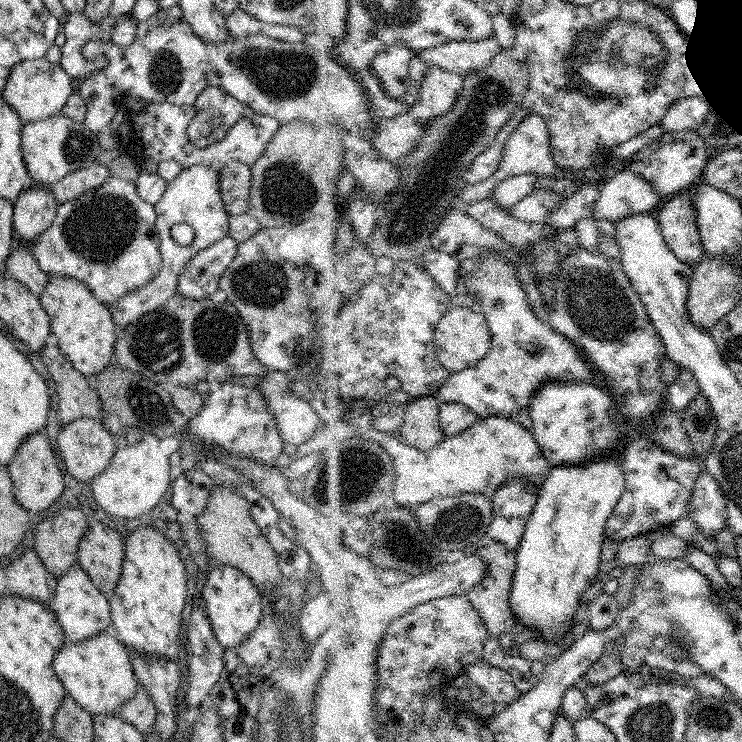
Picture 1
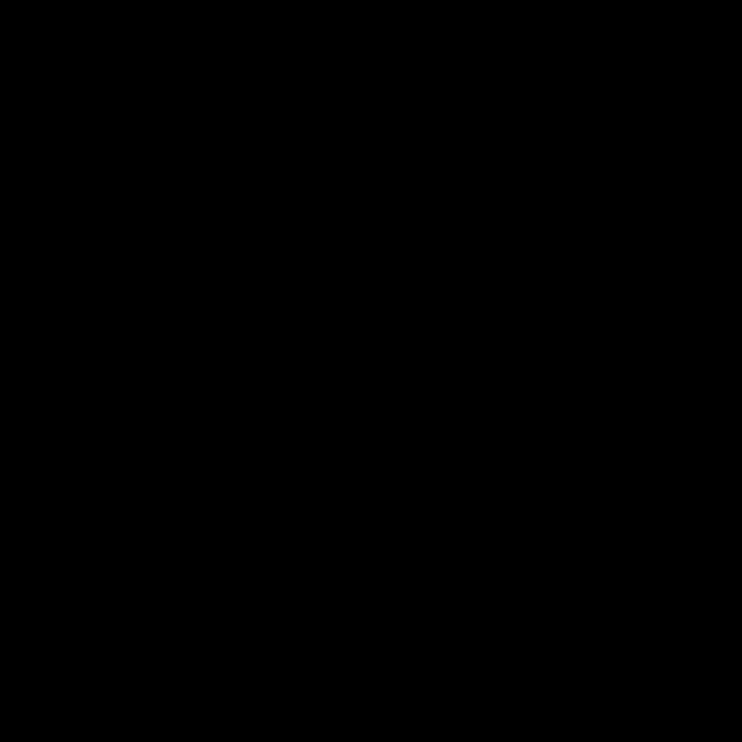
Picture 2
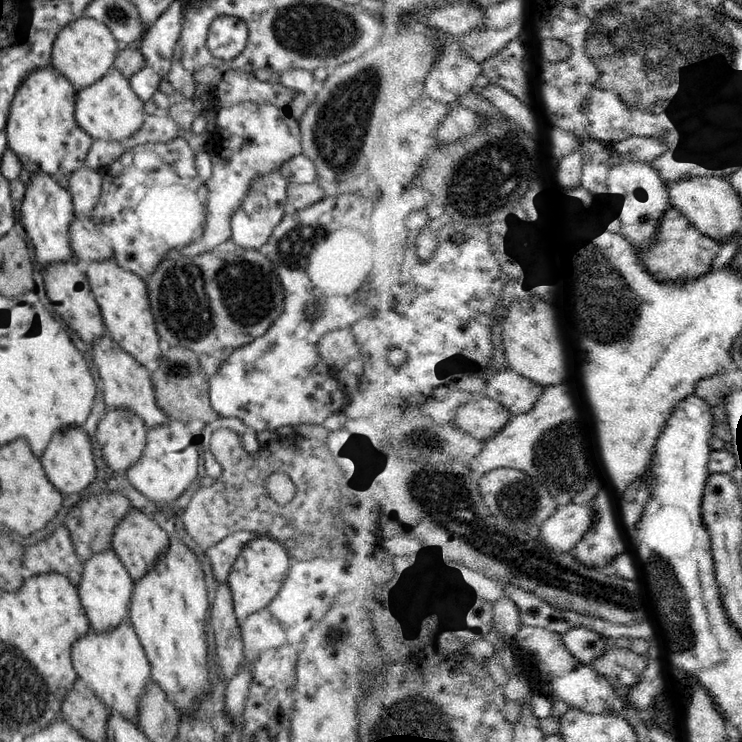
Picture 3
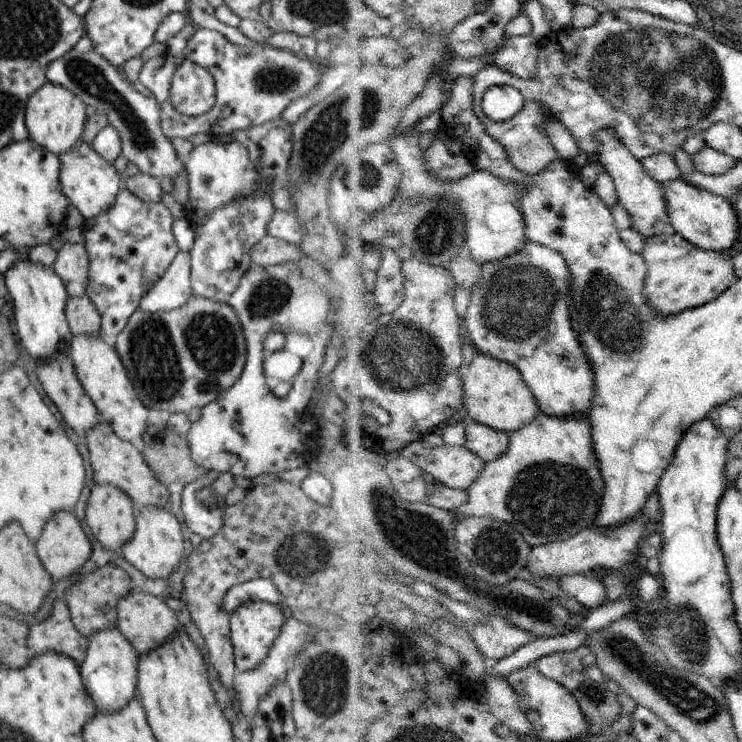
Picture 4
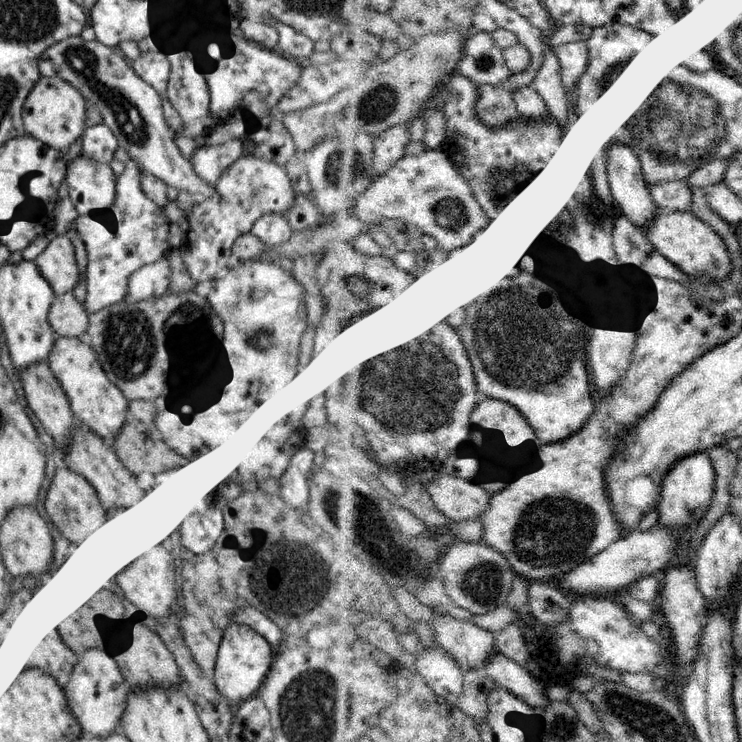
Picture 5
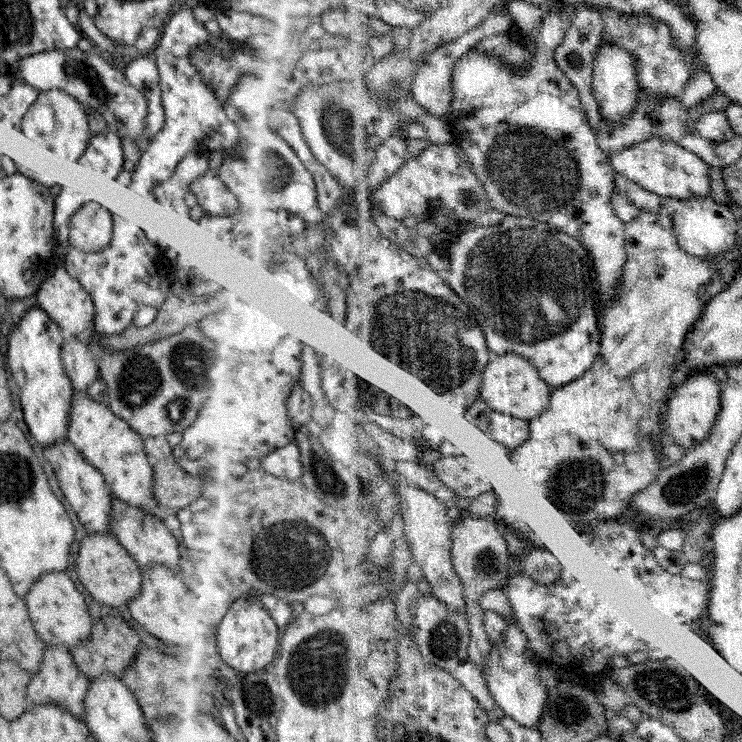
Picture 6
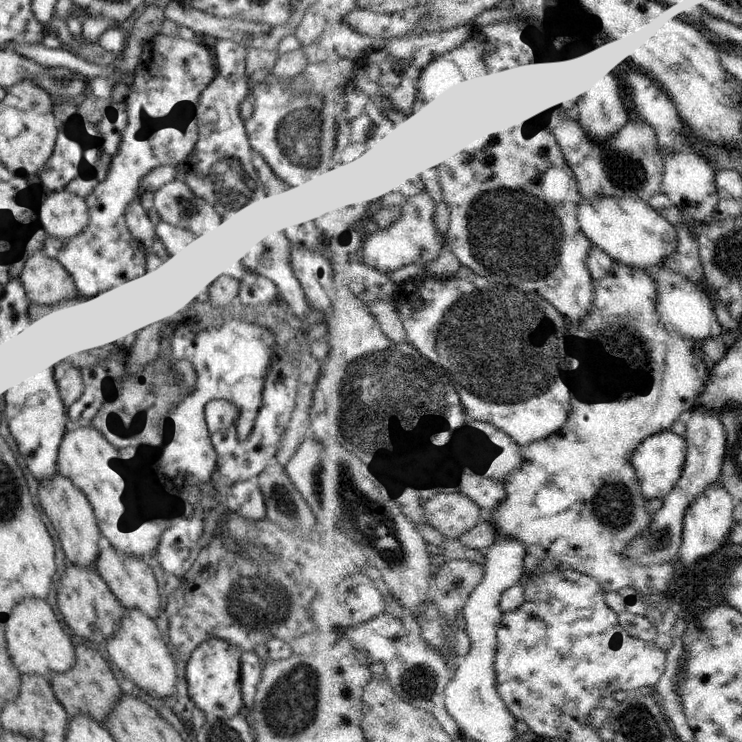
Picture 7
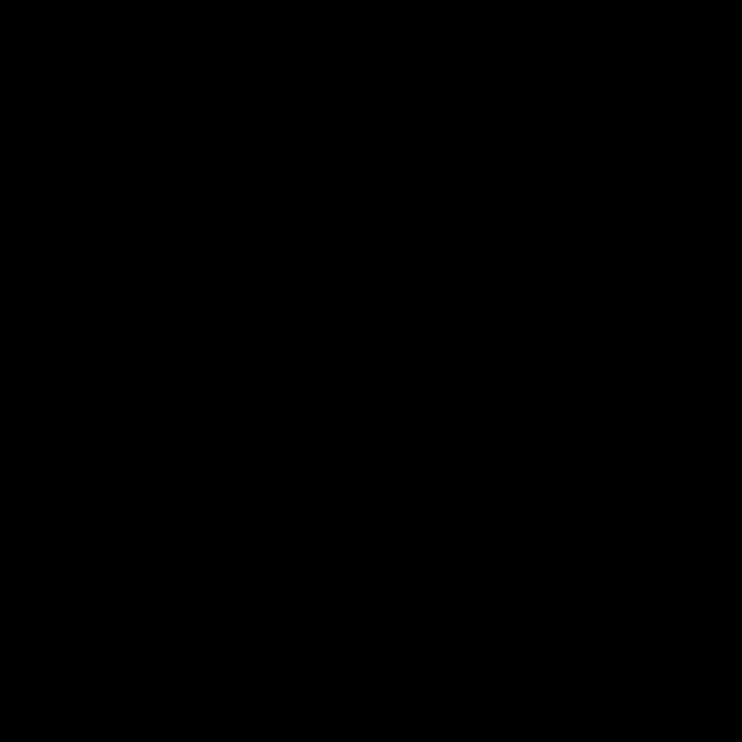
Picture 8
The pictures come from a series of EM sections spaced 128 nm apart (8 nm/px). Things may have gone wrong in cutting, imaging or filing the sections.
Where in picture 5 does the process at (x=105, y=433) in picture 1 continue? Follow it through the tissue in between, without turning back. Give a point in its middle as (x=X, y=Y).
(x=72, y=504)

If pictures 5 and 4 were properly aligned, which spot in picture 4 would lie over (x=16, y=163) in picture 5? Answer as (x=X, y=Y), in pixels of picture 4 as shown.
(x=17, y=177)

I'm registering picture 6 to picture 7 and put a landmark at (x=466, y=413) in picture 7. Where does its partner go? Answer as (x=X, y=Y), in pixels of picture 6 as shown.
(x=497, y=355)

